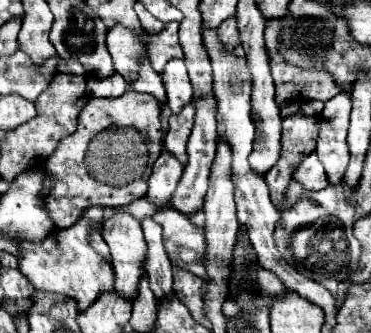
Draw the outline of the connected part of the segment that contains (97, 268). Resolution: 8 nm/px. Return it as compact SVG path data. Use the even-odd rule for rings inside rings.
M90 207L84 211L82 219L64 231L54 231L44 239L42 243L28 243L20 241L22 245L22 259L18 261L20 271L28 281L38 289L46 293L62 293L64 297L70 297L78 303L78 311L84 313L86 307L90 307L102 293L114 291L114 271L110 263L100 257L88 243L90 233L90 221L100 221L104 217L102 207Z

